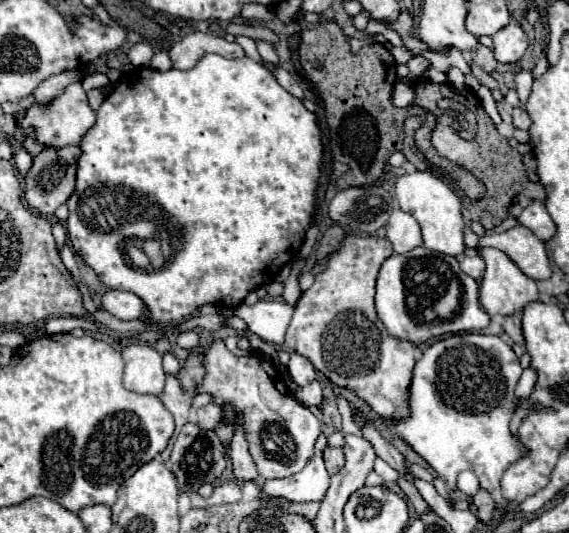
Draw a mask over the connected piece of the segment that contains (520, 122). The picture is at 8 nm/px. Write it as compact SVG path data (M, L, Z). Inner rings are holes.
M515 107L515 109L513 109L513 125L515 125L517 129L529 129L531 119L529 119L529 115L527 115L525 109L521 109L521 107Z

